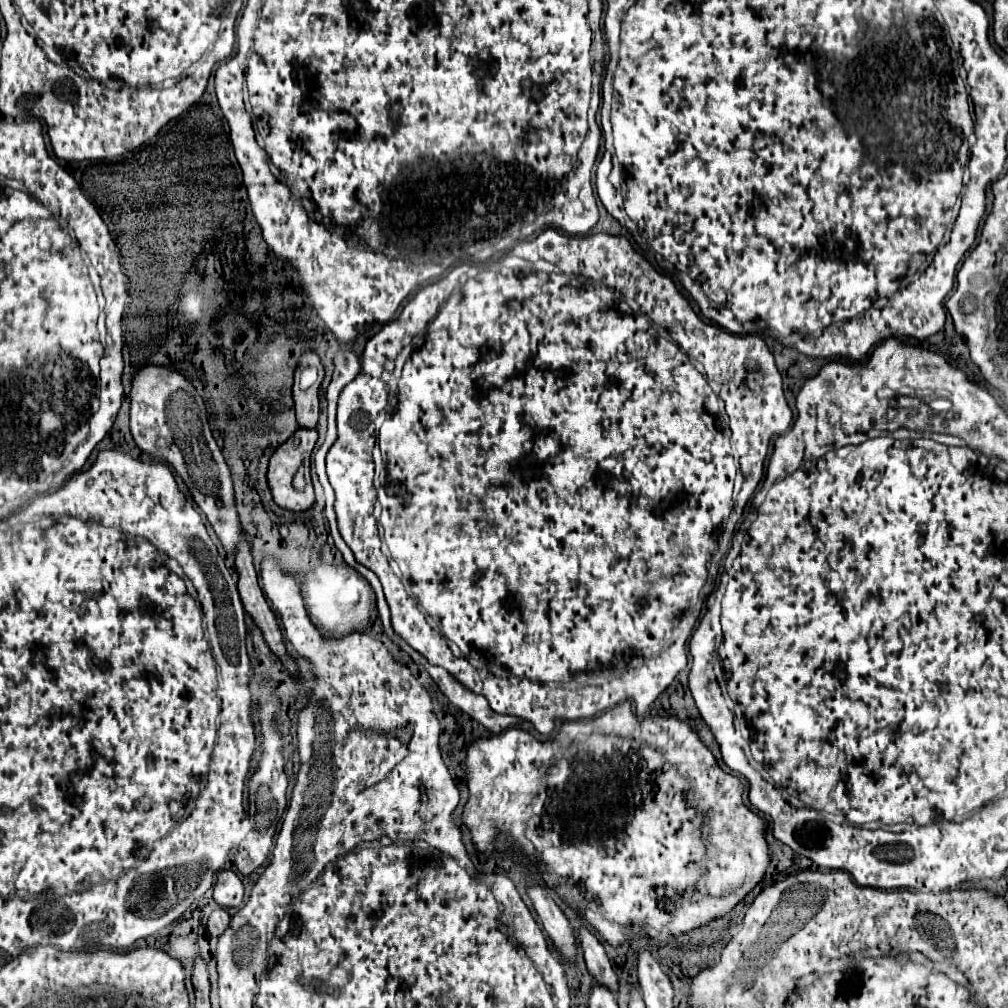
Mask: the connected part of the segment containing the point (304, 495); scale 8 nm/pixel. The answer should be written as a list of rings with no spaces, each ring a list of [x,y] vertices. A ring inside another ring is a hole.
[[[299,428],[283,446],[279,446],[279,450],[275,450],[275,454],[271,456],[271,462],[269,462],[269,488],[273,492],[273,498],[275,502],[281,506],[281,508],[287,508],[287,510],[295,510],[295,512],[301,512],[301,510],[307,510],[315,496],[313,496],[313,486],[311,486],[311,478],[309,478],[309,460],[311,460],[311,452],[313,452],[313,446],[319,438],[319,432],[317,428]],[[303,468],[303,474],[305,474],[305,490],[297,490],[293,486],[293,478],[295,474]]]

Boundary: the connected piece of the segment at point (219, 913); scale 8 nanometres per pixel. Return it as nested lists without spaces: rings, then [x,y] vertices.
[[[217,908],[213,910],[213,914],[209,916],[209,922],[207,922],[207,930],[209,934],[213,936],[221,936],[225,932],[225,928],[229,926],[229,914],[225,908]]]

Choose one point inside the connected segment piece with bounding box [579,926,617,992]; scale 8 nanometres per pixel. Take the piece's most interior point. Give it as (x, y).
(595, 958)

